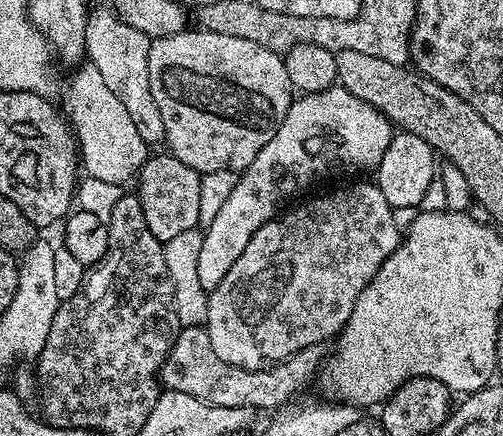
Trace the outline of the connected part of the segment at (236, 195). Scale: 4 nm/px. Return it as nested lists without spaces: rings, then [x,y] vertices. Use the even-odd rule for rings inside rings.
[[[332,87],[320,93],[298,96],[279,123],[275,135],[271,135],[267,147],[263,147],[263,151],[259,151],[253,162],[234,180],[231,195],[223,198],[209,226],[204,226],[195,263],[199,283],[206,291],[219,287],[223,275],[227,275],[231,263],[239,259],[251,235],[278,216],[280,205],[288,197],[295,196],[312,181],[329,177],[332,173],[376,170],[394,132],[393,122],[387,120],[380,109],[363,103],[363,99],[355,99],[355,95],[346,89]]]

